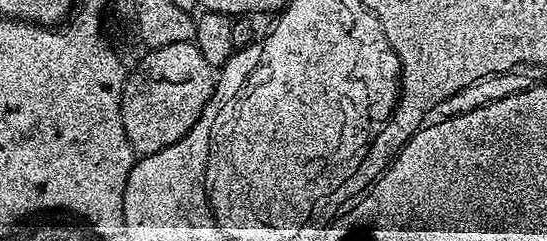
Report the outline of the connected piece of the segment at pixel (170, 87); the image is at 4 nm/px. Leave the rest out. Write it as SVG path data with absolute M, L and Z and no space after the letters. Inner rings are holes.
M175 42L145 54L137 69L126 75L121 95L123 130L138 157L167 150L171 142L179 142L199 122L199 114L203 114L203 106L207 106L213 93L215 79L215 70L192 42Z

